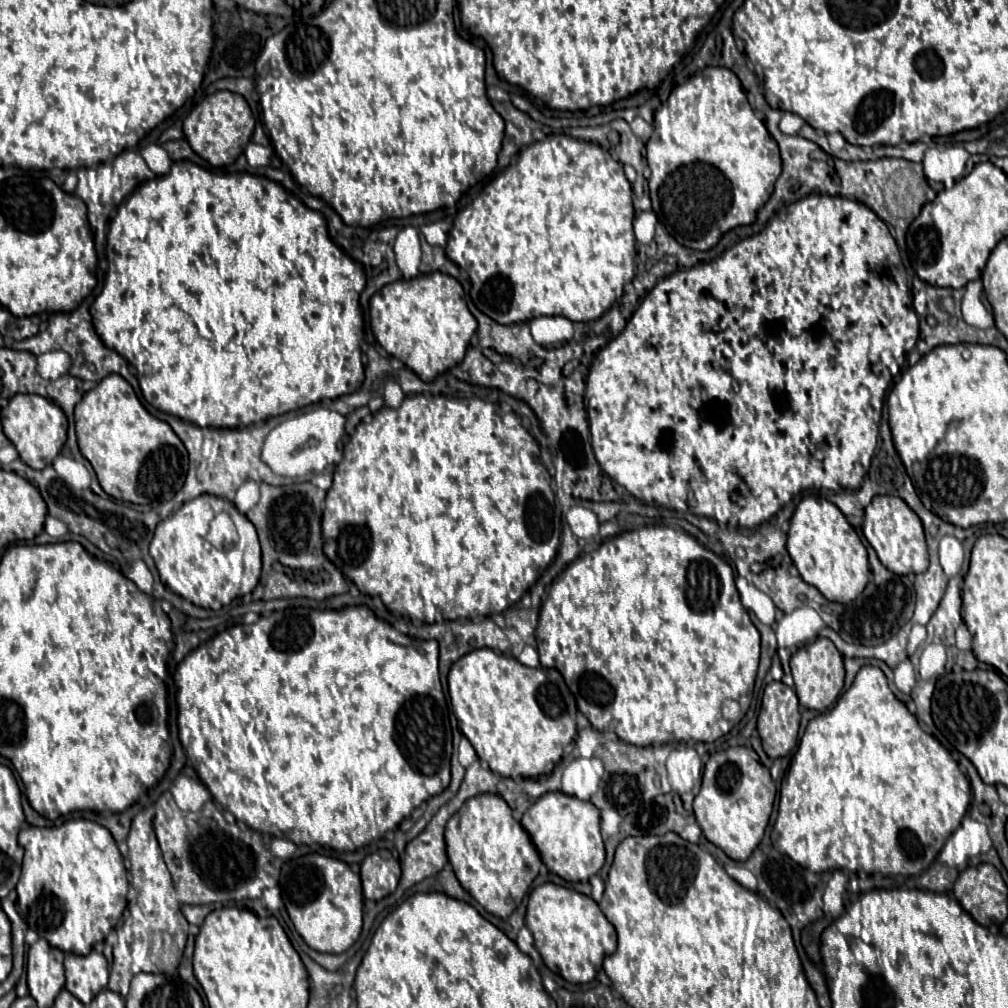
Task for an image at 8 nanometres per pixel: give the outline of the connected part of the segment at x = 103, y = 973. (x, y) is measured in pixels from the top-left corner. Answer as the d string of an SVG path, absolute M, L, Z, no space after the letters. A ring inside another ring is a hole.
M92 950L86 956L66 954L66 990L74 994L84 1006L108 984L108 962L104 954Z

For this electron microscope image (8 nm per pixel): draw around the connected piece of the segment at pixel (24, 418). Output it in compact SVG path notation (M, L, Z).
M16 394L10 398L10 404L2 410L2 428L8 440L16 446L20 458L36 468L42 470L54 462L66 442L68 418L52 400L38 396L38 394Z

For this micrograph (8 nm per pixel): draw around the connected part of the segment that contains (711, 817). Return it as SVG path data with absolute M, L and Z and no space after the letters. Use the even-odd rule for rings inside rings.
M744 746L716 752L704 766L702 788L694 798L694 814L704 836L722 848L732 860L748 860L760 844L776 798L776 785L766 766Z

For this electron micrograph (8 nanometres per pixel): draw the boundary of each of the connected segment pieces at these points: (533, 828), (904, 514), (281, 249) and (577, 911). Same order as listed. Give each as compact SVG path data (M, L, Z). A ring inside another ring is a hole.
M548 792L542 794L522 816L522 826L532 836L544 864L550 868L550 872L558 874L566 882L586 882L590 876L598 874L598 870L604 866L604 840L600 836L600 810L592 802L584 802L578 798L572 798L562 792Z
M874 496L866 508L862 532L876 550L880 562L894 574L918 574L928 568L928 548L922 522L908 504L898 496Z
M188 160L174 162L170 172L162 178L154 178L138 186L126 202L118 206L118 212L108 230L108 274L100 296L96 298L94 326L104 344L124 356L136 370L144 398L158 410L174 414L186 422L194 422L202 428L236 428L240 424L252 424L258 418L282 416L292 410L300 410L308 404L324 398L340 398L360 388L364 380L362 364L362 308L360 292L364 290L364 270L352 262L342 250L328 238L326 220L320 212L310 210L298 198L288 194L278 182L252 176L252 174L212 174ZM304 256L310 258L312 266L300 272Z
M546 882L530 892L526 908L525 924L534 936L534 946L540 952L544 964L572 984L584 984L594 980L602 968L606 954L616 950L616 930L606 920L598 904L576 890Z

